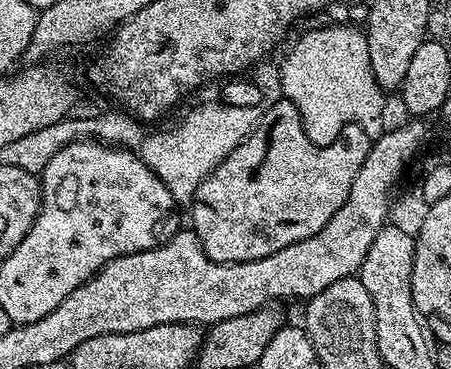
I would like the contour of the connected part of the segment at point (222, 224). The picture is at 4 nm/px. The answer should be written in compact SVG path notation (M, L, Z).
M279 98L268 112L260 115L259 125L250 136L204 178L201 186L197 186L195 198L189 205L190 227L205 254L222 264L253 262L317 234L349 198L353 178L361 171L372 143L373 138L365 134L361 126L350 124L331 144L314 144L305 134L297 106L293 106L291 100Z

